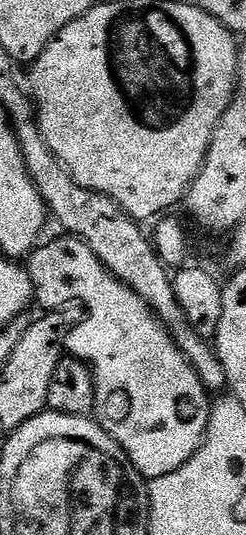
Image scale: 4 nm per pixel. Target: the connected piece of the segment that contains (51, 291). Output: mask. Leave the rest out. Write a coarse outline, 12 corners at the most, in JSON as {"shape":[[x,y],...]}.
{"shape":[[83,240],[28,256],[36,306],[89,314],[63,347],[96,422],[152,481],[211,410],[143,297]]}

